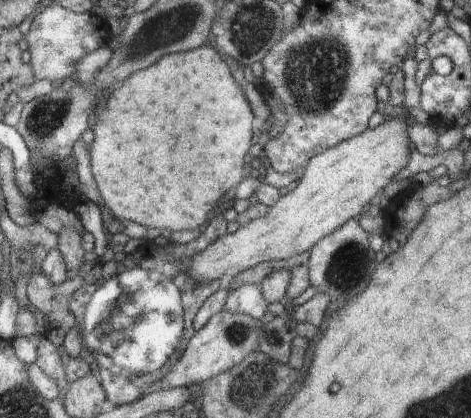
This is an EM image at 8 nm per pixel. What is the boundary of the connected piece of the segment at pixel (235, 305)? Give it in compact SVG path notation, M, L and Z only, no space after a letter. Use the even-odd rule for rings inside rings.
M241 285L233 289L226 297L226 302L223 309L228 313L246 313L250 317L265 320L267 303L258 285Z

